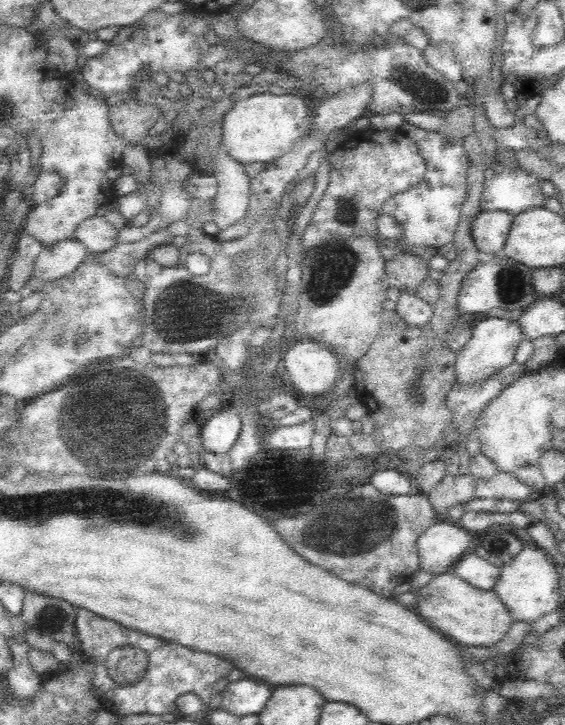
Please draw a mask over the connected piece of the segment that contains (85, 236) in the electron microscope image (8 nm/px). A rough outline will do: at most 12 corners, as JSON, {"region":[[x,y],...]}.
{"region":[[106,218],[80,224],[75,240],[88,253],[111,250],[119,230]]}

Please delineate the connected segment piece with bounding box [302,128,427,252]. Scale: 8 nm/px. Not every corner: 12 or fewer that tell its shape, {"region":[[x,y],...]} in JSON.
{"region":[[400,129],[329,153],[304,252],[370,236],[427,169]]}

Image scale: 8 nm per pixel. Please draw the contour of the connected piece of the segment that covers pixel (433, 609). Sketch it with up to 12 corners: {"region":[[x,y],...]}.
{"region":[[446,571],[413,609],[466,646],[492,646],[513,623],[493,590]]}

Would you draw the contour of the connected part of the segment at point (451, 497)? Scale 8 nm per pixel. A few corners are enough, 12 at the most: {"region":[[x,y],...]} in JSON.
{"region":[[444,475],[428,496],[437,514],[475,498],[471,475]]}

